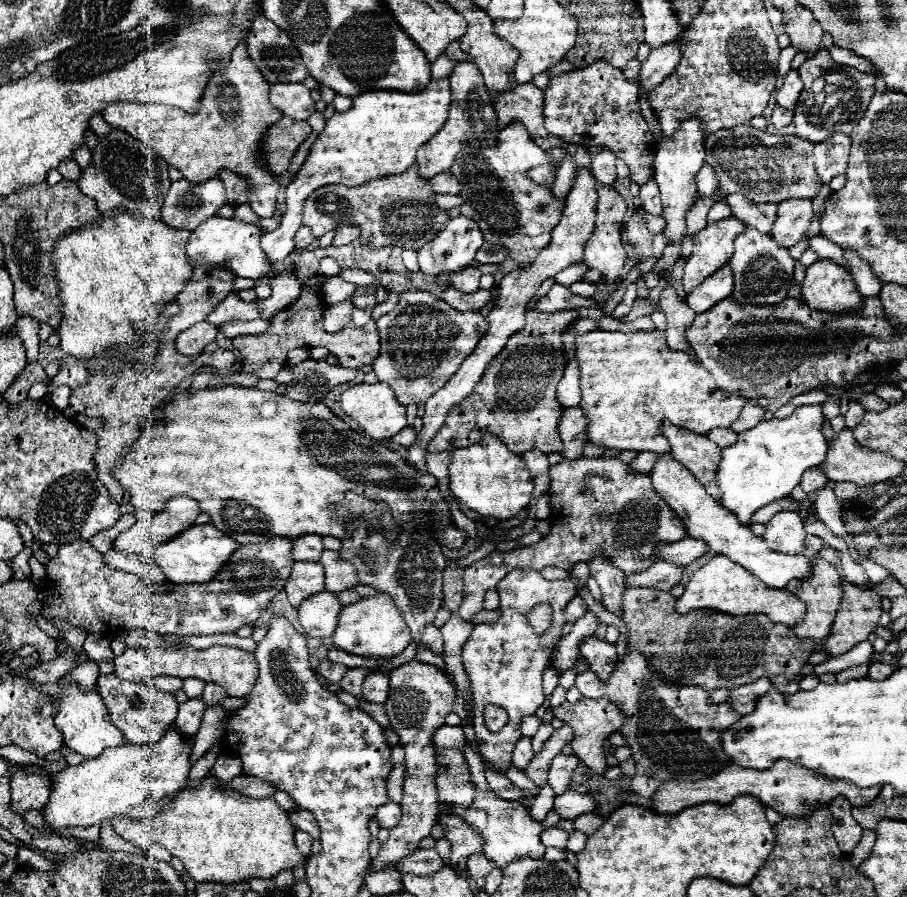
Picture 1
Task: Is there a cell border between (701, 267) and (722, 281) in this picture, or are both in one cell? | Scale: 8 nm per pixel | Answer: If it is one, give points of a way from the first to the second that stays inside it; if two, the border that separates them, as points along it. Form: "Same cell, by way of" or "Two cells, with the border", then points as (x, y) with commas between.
Two cells, with the border (684, 296), (692, 292), (697, 286), (700, 286), (709, 276), (716, 274), (720, 269), (728, 265)

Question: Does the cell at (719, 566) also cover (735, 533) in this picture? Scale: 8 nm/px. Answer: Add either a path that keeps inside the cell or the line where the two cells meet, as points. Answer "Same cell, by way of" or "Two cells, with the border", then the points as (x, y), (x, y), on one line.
Two cells, with the border (714, 557), (716, 555), (723, 555), (730, 558), (739, 566), (746, 568), (754, 577), (759, 578), (770, 589), (786, 589)

